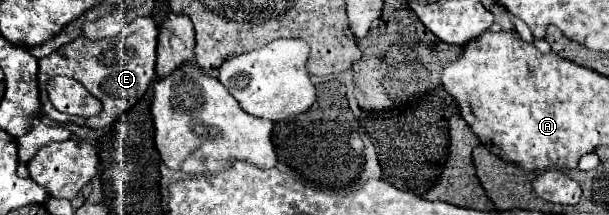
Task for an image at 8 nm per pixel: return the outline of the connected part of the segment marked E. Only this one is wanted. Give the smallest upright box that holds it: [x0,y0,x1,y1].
[37,18,157,128]

